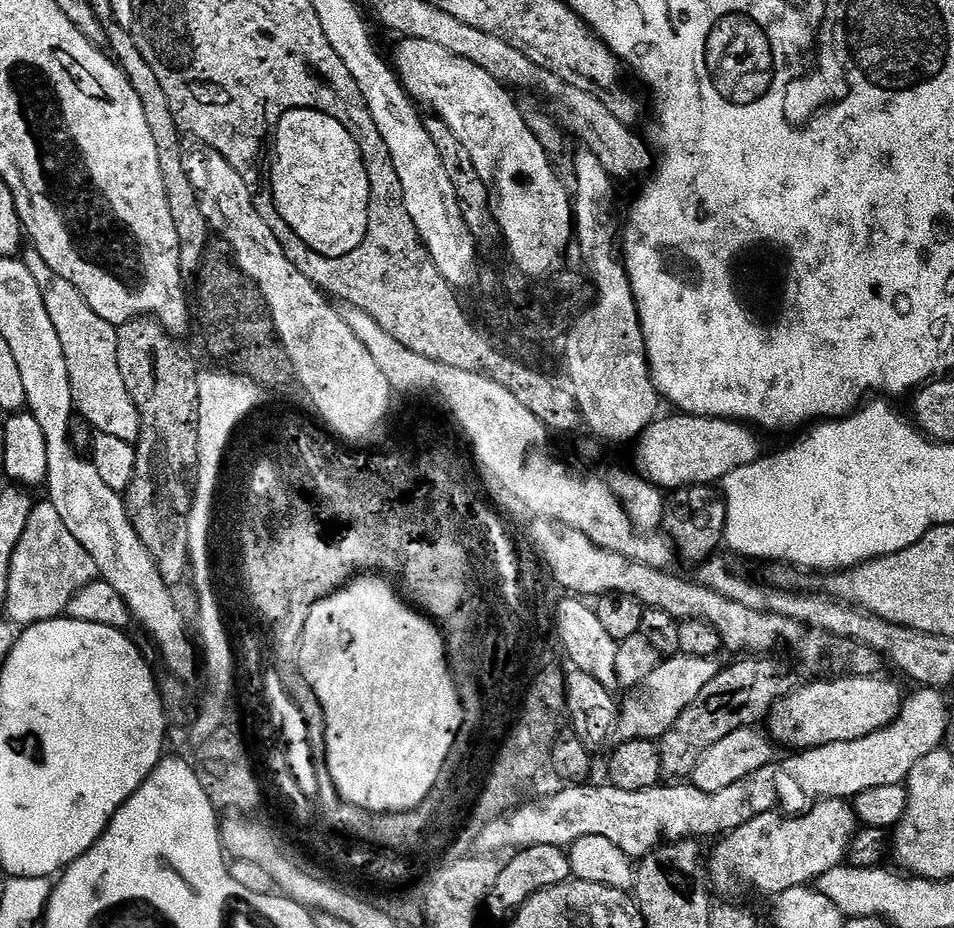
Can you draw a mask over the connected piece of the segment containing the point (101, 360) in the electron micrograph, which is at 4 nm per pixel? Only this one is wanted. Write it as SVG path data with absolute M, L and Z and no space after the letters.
M25 247L22 259L30 274L34 274L34 282L38 282L38 290L42 290L42 302L46 302L46 314L50 314L50 322L54 322L54 330L58 330L58 342L62 342L62 354L70 374L75 411L79 415L81 412L85 416L81 417L96 432L124 436L132 396L126 390L126 382L122 382L122 370L118 370L117 325L98 318L82 294L78 294L78 290L74 290L66 278L58 278L58 274L54 274L54 270L42 262L42 254L38 254L35 248Z

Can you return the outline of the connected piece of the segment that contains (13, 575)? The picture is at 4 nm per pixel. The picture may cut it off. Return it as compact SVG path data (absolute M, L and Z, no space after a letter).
M37 503L12 555L3 611L8 611L5 612L7 619L17 626L55 620L67 613L70 598L97 576L94 558L90 558L86 546L66 530L66 522L62 522L58 510L50 503Z

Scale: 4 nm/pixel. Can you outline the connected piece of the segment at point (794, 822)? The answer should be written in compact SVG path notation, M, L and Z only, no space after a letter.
M819 800L807 812L799 816L786 816L779 811L767 812L750 822L746 826L738 826L733 832L727 833L719 841L720 844L707 861L711 879L728 892L735 884L753 884L760 892L779 894L791 888L803 888L819 881L822 874L841 867L845 863L849 844L858 829L858 821L853 805L848 800Z

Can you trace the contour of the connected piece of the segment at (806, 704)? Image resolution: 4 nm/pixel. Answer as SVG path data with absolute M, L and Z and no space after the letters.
M840 674L837 680L816 680L813 684L793 687L790 694L786 694L772 707L766 717L766 725L774 732L773 739L784 742L794 750L817 748L826 746L830 742L854 742L854 738L866 738L866 734L874 734L874 730L882 730L898 718L900 708L904 705L905 689L900 689L890 677L885 674L875 676L853 676Z

